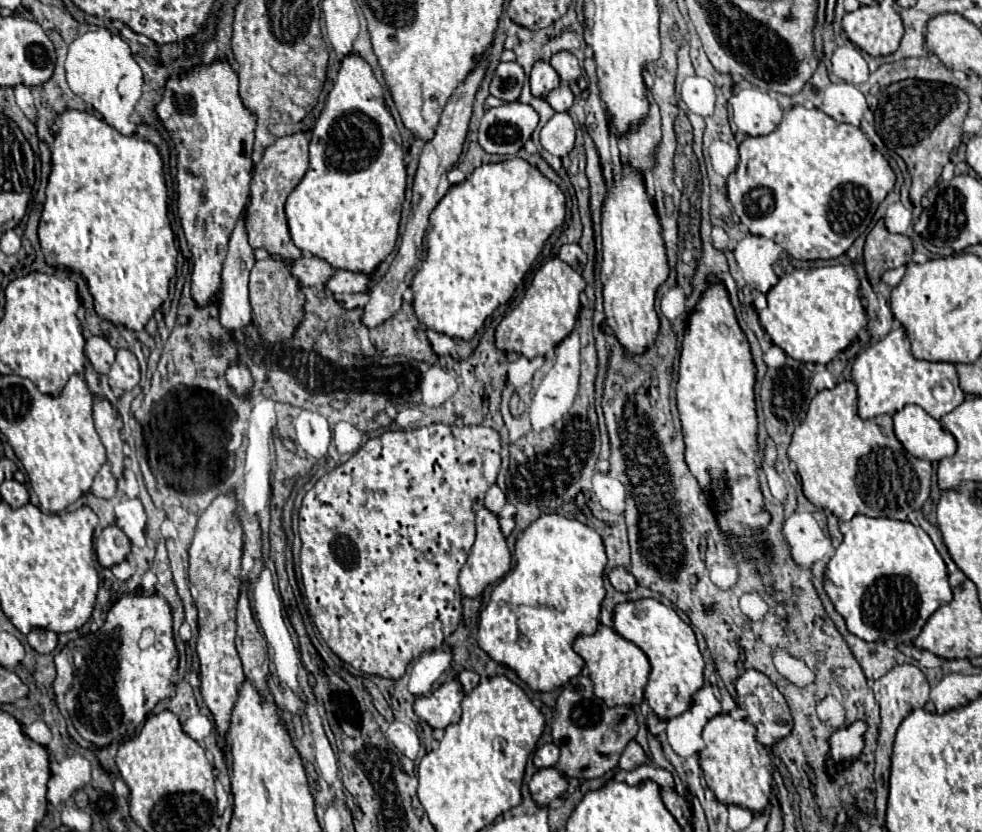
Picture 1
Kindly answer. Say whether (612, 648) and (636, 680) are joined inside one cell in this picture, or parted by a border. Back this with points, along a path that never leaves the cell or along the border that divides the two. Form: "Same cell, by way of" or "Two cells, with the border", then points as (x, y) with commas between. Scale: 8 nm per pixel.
Same cell, by way of (620, 645), (637, 658)

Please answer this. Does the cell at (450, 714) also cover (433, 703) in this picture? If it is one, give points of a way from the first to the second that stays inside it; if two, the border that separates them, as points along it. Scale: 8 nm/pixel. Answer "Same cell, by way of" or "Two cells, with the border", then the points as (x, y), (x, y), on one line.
Same cell, by way of (438, 710)

